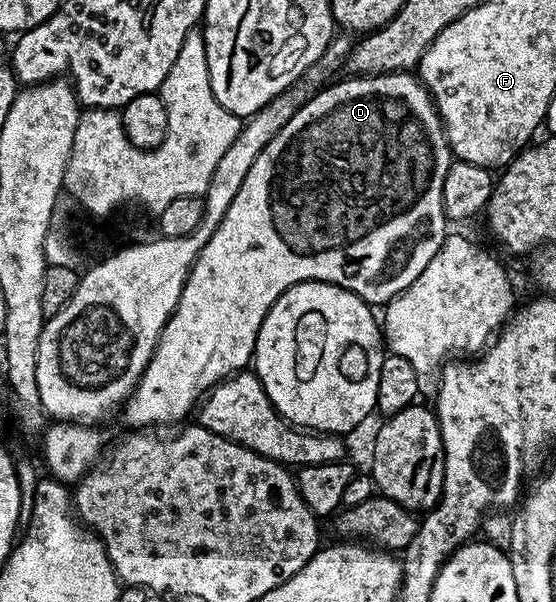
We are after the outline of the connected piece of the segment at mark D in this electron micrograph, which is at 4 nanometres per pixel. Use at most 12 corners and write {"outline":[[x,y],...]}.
{"outline":[[417,75],[315,91],[252,162],[120,416],[183,423],[319,280],[445,242]]}

